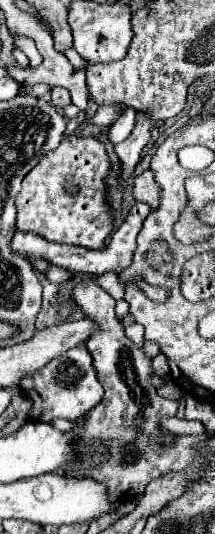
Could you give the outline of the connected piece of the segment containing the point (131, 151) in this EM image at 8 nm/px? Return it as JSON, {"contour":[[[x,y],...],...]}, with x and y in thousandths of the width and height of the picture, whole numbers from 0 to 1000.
{"contour":[[[637,212],[628,238],[619,238],[609,253],[581,264],[563,264],[563,268],[535,272],[535,287],[553,290],[553,298],[572,305],[572,328],[563,328],[563,335],[591,335],[591,331],[619,328],[628,309],[647,305],[656,283],[674,279],[674,272],[702,260],[702,238],[712,234],[721,230],[702,227],[702,219],[684,212]]]}

